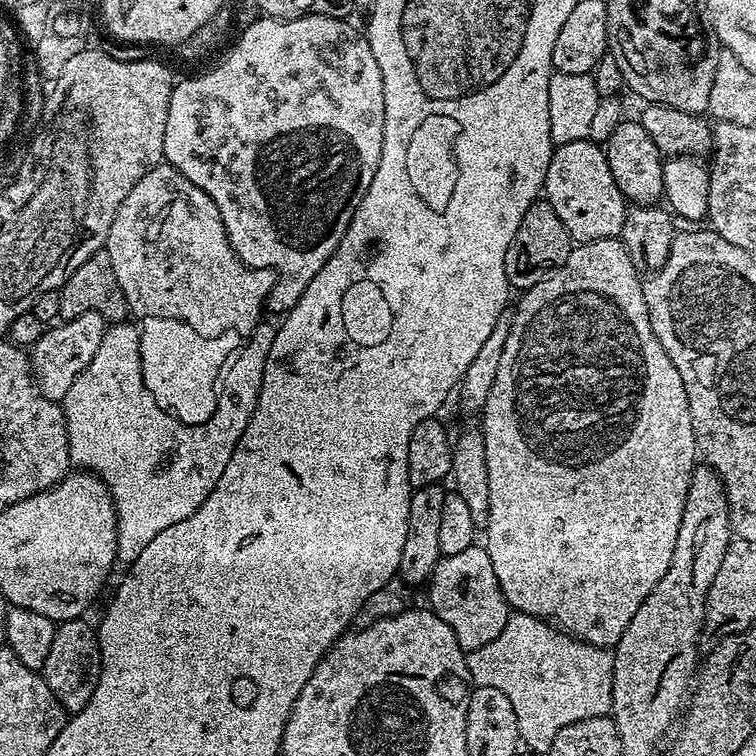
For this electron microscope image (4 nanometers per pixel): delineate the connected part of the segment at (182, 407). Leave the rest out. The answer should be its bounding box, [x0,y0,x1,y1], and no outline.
[138,317,233,424]

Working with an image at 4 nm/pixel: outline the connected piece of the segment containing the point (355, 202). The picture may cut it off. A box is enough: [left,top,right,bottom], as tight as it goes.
[164,16,384,314]

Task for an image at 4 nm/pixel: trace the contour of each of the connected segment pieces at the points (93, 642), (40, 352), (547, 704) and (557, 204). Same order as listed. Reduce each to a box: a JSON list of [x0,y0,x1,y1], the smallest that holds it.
[[42,619,100,713],[30,312,106,402],[467,611,612,754],[543,139,626,241]]

